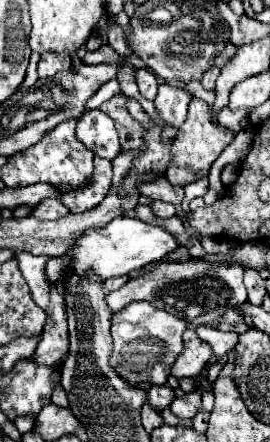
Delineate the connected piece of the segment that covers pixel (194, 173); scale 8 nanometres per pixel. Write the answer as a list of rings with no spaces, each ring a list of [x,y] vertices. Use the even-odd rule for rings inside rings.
[[[197,97],[191,99],[189,103],[189,115],[187,115],[187,121],[179,127],[179,133],[173,141],[173,157],[171,157],[171,165],[169,169],[165,171],[165,177],[169,179],[169,183],[173,185],[187,185],[187,183],[193,183],[201,177],[207,177],[209,175],[209,169],[213,165],[213,161],[221,155],[221,151],[233,141],[235,133],[217,125],[213,119],[211,119],[211,111],[209,111],[209,105]]]

